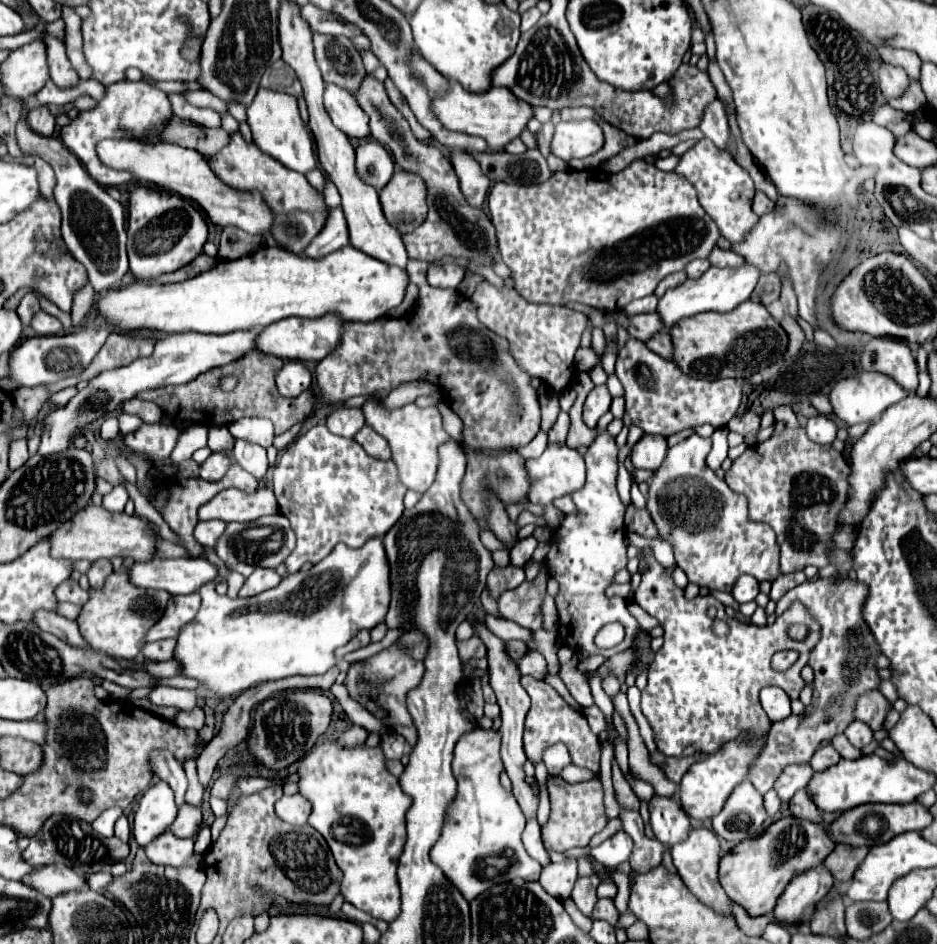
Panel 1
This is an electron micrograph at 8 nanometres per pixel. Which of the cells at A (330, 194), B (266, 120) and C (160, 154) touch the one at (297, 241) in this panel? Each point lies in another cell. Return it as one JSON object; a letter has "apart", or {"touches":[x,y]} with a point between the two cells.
{"A":{"touches":[324,200]},"B":{"touches":[278,160]},"C":{"touches":[245,190]}}

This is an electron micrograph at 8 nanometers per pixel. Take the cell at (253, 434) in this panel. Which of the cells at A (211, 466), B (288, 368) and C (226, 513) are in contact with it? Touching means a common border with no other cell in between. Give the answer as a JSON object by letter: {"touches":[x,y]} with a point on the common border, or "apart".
{"A":"apart","B":"apart","C":"apart"}

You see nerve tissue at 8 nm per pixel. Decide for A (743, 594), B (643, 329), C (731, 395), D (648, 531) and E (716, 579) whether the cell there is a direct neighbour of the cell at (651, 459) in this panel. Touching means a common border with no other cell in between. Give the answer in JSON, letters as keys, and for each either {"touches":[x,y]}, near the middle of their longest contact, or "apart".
{"A":"apart","B":"apart","C":{"touches":[656,433]},"D":"apart","E":{"touches":[663,461]}}

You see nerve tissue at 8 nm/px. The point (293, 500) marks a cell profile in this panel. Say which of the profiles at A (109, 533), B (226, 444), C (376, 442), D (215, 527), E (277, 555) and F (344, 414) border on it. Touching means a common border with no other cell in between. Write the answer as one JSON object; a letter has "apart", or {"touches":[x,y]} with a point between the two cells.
{"A":"apart","B":"apart","C":{"touches":[368,453]},"D":"apart","E":{"touches":[292,531]},"F":{"touches":[336,434]}}

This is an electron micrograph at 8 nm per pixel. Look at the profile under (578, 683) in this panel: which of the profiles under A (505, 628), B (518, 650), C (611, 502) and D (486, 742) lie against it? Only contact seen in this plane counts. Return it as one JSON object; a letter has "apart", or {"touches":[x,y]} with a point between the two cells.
{"A":"apart","B":"apart","C":{"touches":[569,647]},"D":"apart"}

